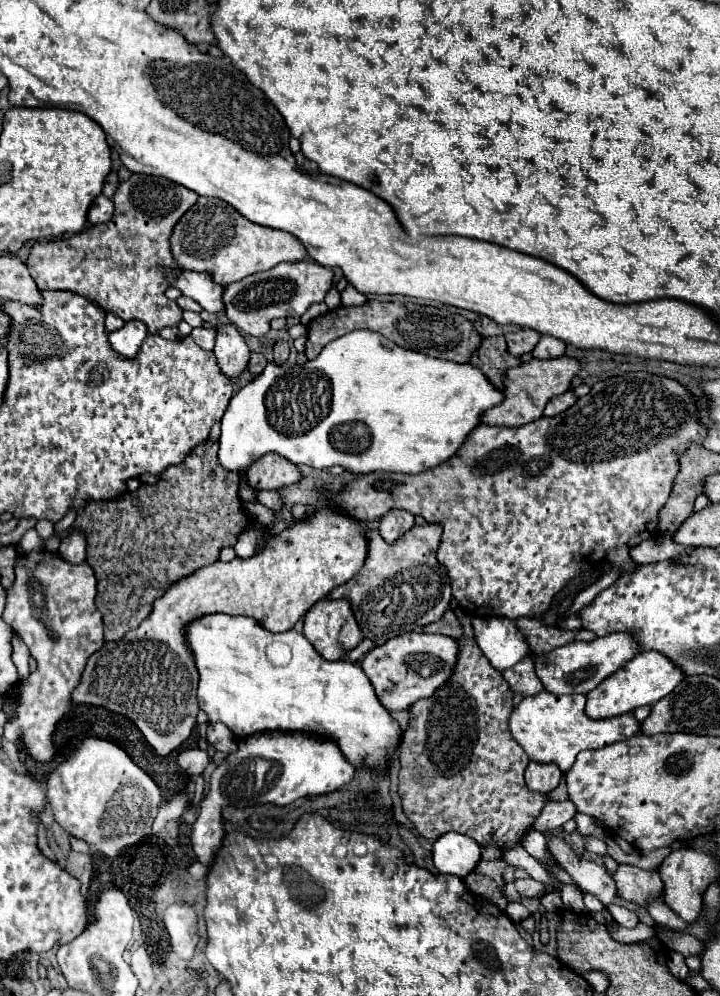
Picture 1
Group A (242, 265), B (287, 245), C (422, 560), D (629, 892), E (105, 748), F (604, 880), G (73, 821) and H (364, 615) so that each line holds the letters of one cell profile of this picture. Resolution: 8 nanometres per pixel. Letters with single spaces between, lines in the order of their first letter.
A B
C H
D
E G
F

